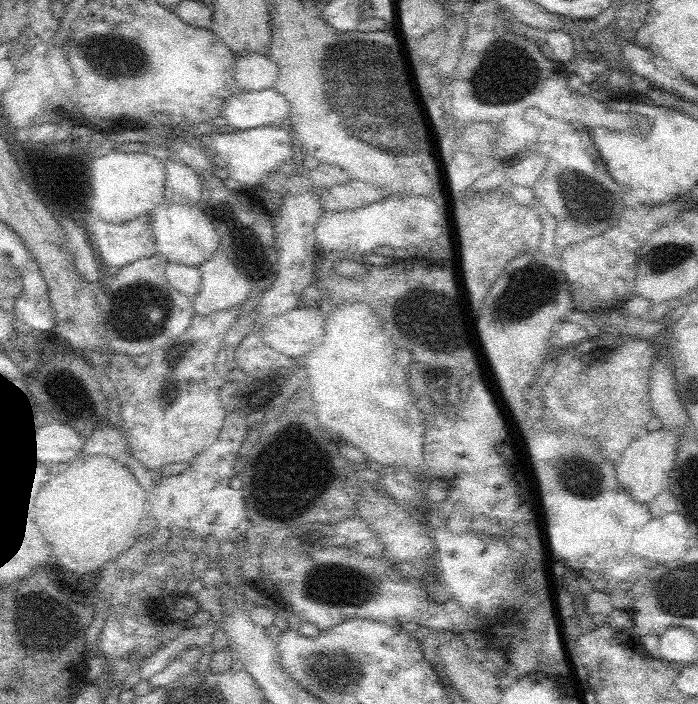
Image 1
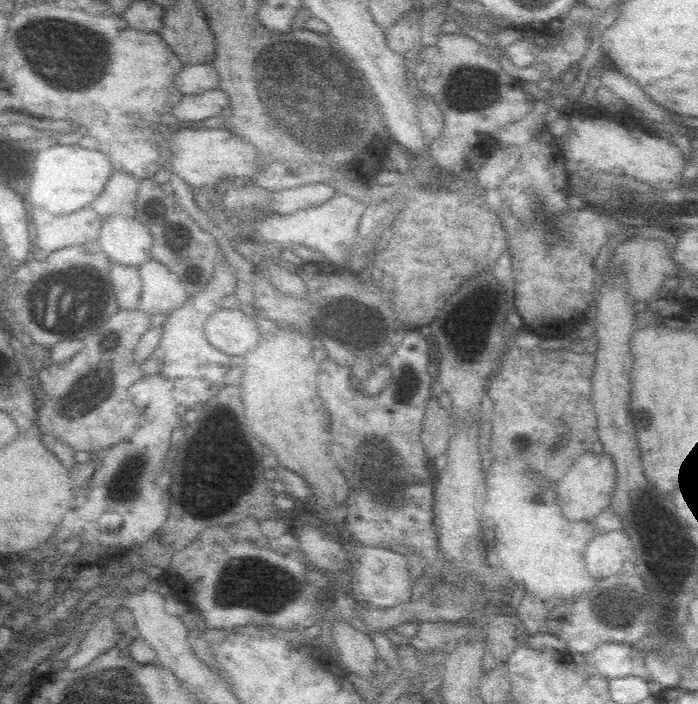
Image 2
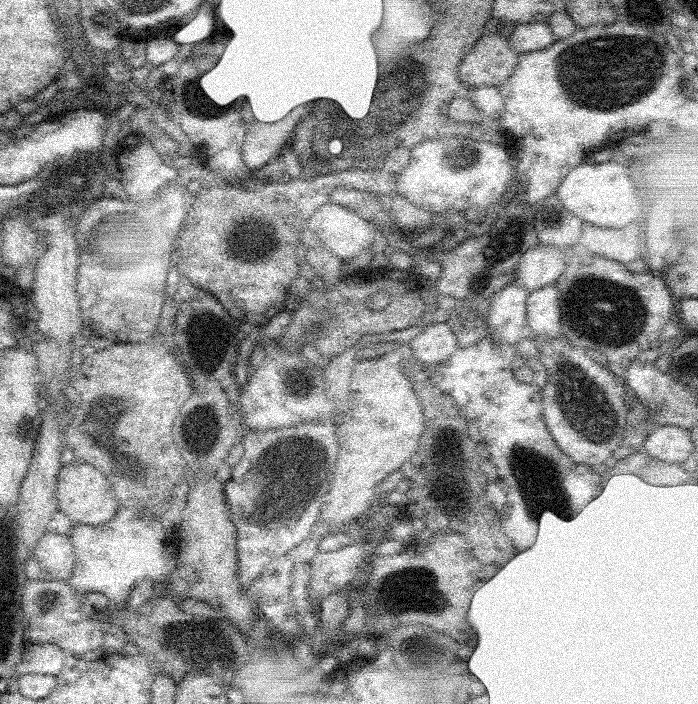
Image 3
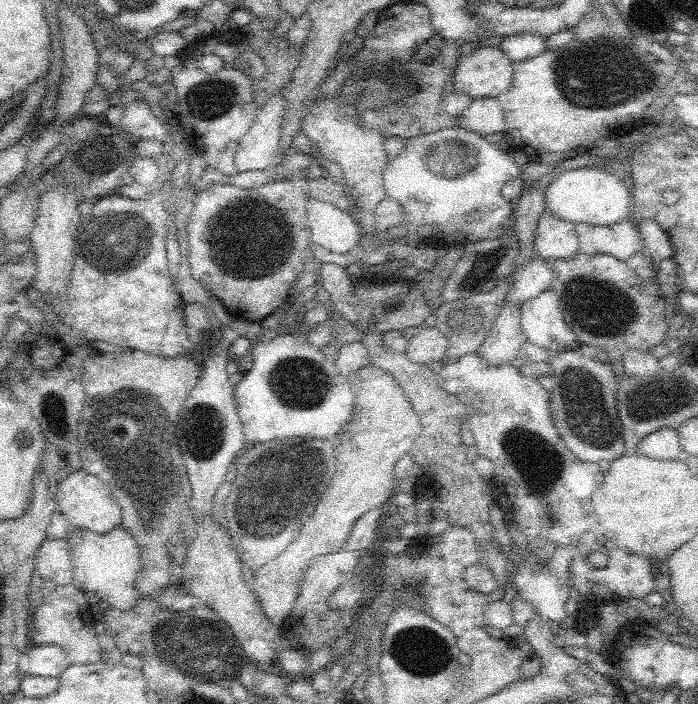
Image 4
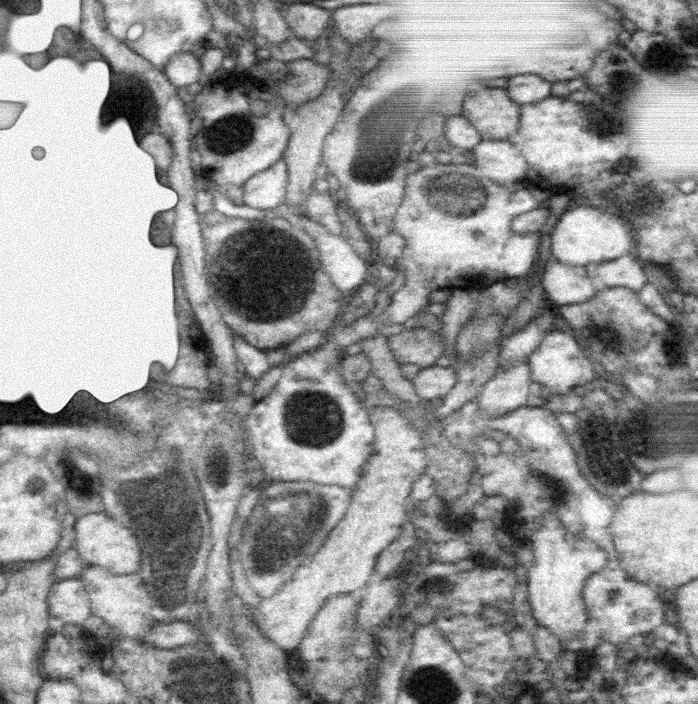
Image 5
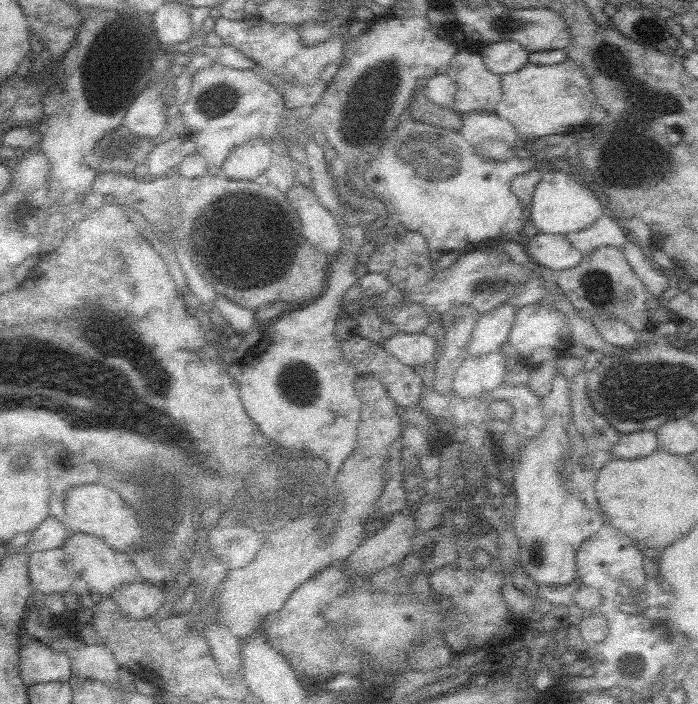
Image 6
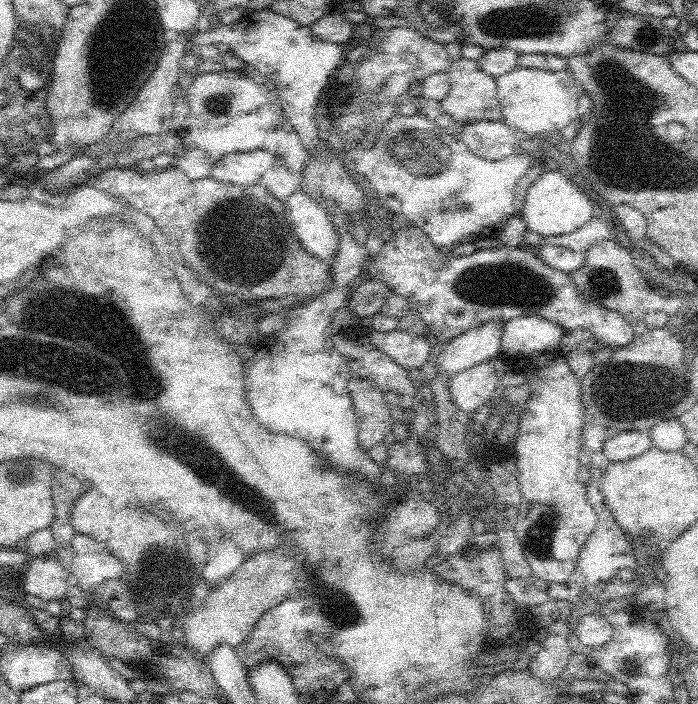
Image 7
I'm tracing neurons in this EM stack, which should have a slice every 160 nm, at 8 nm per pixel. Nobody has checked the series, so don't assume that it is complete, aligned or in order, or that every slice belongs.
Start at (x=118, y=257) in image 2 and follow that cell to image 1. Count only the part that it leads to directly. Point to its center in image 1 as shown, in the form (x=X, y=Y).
(x=184, y=236)

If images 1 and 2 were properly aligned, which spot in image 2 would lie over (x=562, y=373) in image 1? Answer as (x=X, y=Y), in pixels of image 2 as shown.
(x=514, y=380)

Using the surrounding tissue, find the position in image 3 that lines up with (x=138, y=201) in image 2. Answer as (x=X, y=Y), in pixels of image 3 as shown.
(x=539, y=213)

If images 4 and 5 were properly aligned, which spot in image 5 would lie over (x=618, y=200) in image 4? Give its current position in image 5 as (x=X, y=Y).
(x=633, y=236)

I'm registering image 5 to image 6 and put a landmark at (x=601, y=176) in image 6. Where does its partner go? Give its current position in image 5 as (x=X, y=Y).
(x=616, y=212)

